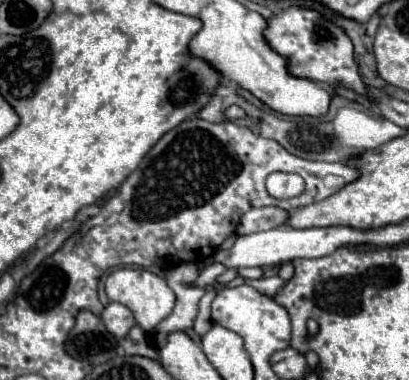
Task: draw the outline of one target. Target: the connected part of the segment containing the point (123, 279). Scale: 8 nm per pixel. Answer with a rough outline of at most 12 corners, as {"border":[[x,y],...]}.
{"border":[[119,268],[105,282],[109,300],[127,306],[151,332],[175,294],[143,268]]}

